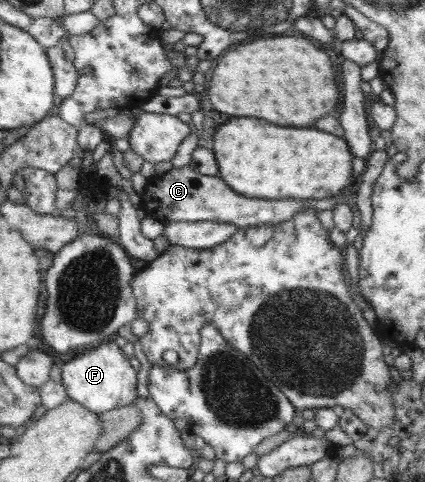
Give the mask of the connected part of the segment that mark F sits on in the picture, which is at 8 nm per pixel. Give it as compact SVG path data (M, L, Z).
M106 342L98 345L96 349L80 355L61 367L61 384L69 399L86 407L92 413L101 414L118 407L134 403L137 398L136 370L130 365L123 351L115 342Z

